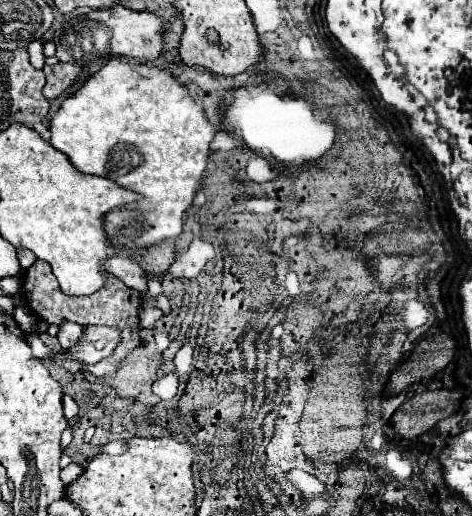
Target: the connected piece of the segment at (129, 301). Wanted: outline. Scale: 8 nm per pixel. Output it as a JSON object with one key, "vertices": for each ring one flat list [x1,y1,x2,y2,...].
{"vertices":[[36,260,34,266,30,266,24,274,22,274,22,296,26,300,26,308,36,314,40,320,48,322,49,324,60,324,64,320,72,320,80,324,80,326,86,326,86,324,104,324,104,326,114,326,120,330,122,334,122,340,120,344,116,346,116,350,100,360,98,364,84,364,82,370,84,372,90,372,98,378,104,378,104,376,112,376,118,368,118,364,122,362,122,358,126,358,136,346,140,346,140,306,142,306,142,294,134,288,128,288,122,280,118,280,116,276,112,274,106,274,106,280,104,280,104,286,100,290,96,290,94,294,90,296,68,296,60,290,58,282,56,282,56,276,52,274,50,266,46,262,40,262]]}

